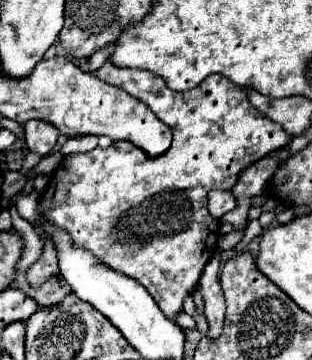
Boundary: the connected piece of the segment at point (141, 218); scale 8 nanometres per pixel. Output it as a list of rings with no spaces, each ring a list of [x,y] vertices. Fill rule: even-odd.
[[[110,60],[102,64],[96,76],[140,98],[152,106],[156,116],[166,116],[166,124],[174,134],[172,146],[166,154],[156,158],[150,158],[132,142],[114,142],[110,148],[94,148],[88,154],[68,156],[42,192],[40,206],[44,214],[48,214],[48,220],[68,230],[78,248],[88,248],[112,270],[136,278],[152,294],[160,310],[174,322],[178,312],[182,312],[184,296],[192,294],[198,286],[200,274],[218,244],[218,224],[208,212],[206,194],[212,188],[232,190],[242,170],[270,152],[288,146],[292,136],[286,134],[280,124],[262,116],[248,102],[246,92],[236,88],[230,80],[224,80],[224,76],[212,74],[188,92],[174,92],[160,76],[144,70],[122,70],[112,66]]]

